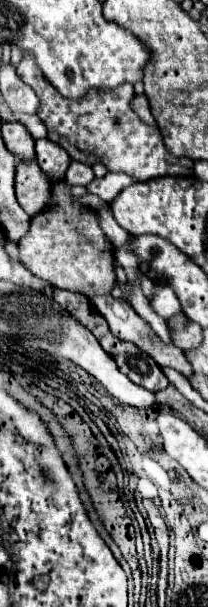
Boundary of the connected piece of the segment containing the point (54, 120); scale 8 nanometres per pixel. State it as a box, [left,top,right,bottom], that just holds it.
[16,55,192,181]

